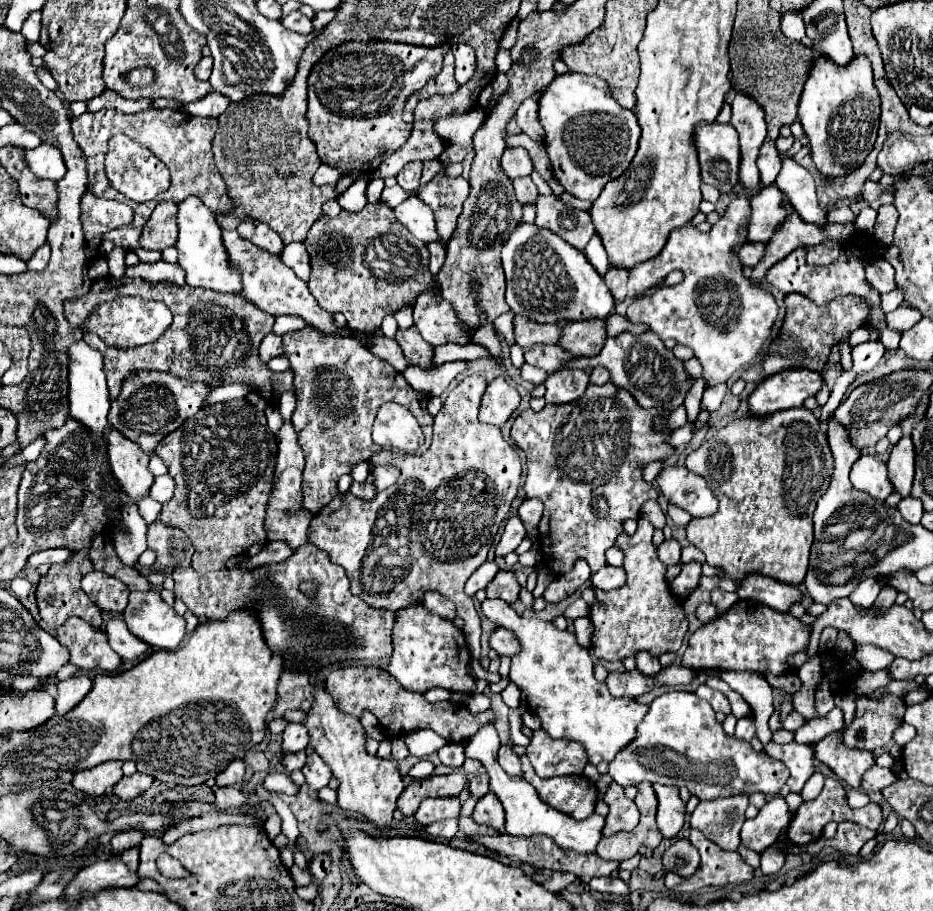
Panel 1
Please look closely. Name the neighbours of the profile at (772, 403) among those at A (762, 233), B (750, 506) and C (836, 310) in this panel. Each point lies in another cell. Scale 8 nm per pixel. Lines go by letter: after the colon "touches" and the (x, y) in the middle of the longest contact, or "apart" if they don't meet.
A: apart
B: touches (776, 411)
C: touches (788, 369)

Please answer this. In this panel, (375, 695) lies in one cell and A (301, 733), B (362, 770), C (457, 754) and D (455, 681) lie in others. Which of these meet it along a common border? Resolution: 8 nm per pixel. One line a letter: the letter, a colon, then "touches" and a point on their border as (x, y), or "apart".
A: apart
B: touches (335, 702)
C: touches (455, 743)
D: touches (399, 683)

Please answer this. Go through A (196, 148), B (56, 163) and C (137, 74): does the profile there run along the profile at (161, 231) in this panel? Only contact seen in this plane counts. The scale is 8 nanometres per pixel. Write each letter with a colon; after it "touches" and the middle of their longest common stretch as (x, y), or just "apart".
A: touches (150, 215)
B: apart
C: apart

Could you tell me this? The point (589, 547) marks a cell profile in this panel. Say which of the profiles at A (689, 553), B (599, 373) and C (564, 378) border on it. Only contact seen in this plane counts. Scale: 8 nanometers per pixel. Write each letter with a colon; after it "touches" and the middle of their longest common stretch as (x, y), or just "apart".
A: apart
B: touches (599, 385)
C: touches (570, 401)

